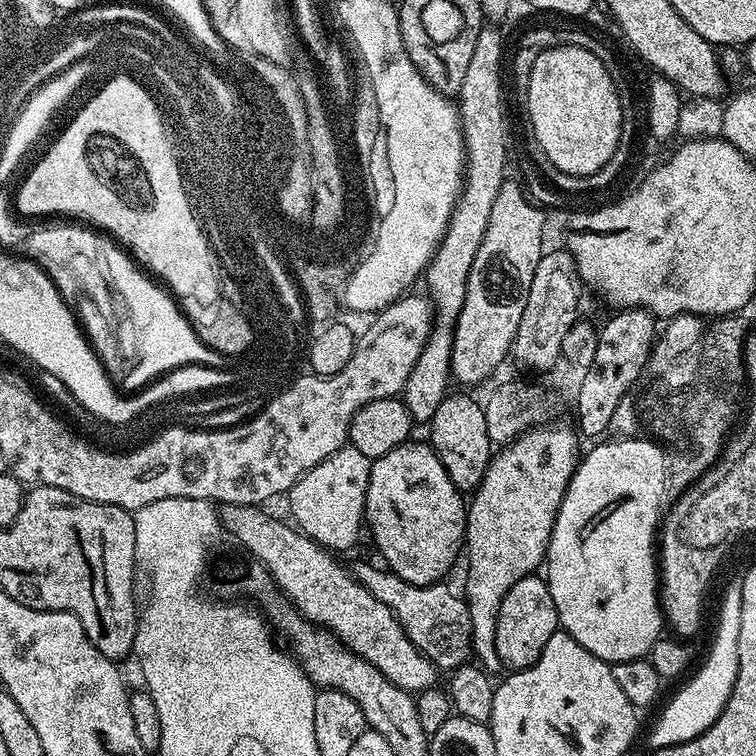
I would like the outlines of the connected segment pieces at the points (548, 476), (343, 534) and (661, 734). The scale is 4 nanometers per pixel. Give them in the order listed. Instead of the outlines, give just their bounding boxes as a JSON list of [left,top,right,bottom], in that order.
[[462,422,578,674],[286,446,372,554],[648,599,741,749]]

